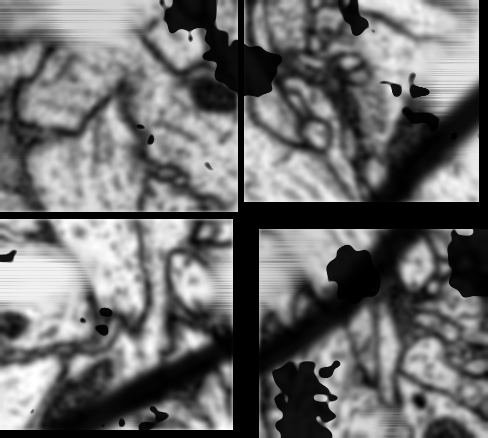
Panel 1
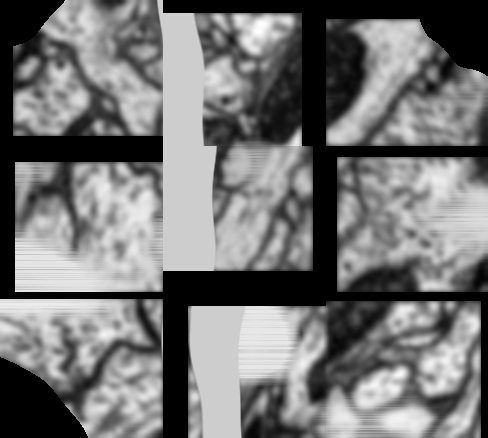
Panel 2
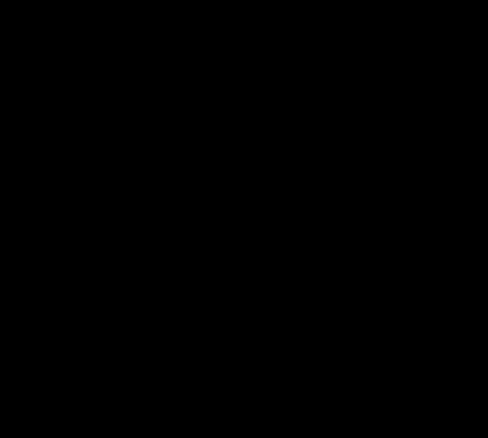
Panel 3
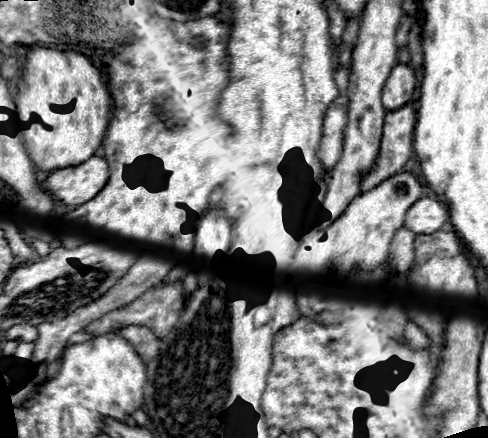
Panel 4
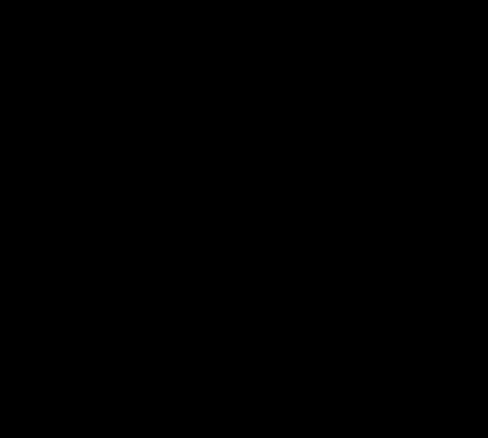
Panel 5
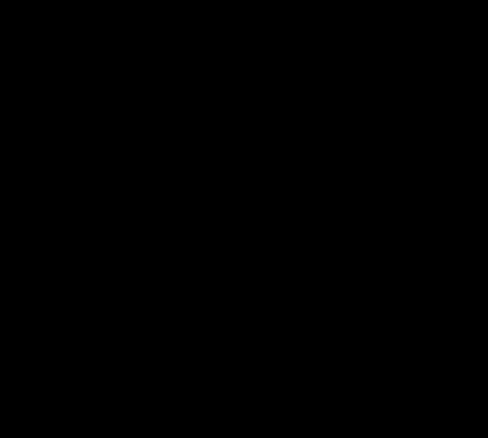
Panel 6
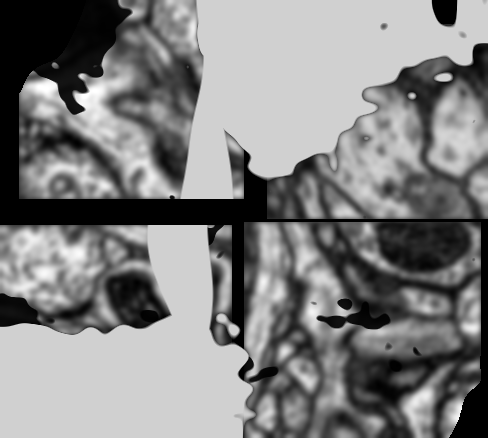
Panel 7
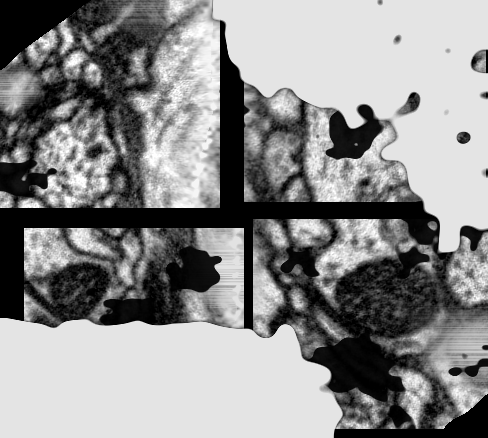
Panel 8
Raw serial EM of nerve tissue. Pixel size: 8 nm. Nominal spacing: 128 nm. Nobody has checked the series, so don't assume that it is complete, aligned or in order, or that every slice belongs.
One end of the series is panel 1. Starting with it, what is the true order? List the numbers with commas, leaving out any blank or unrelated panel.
1, 8, 7, 4, 2

